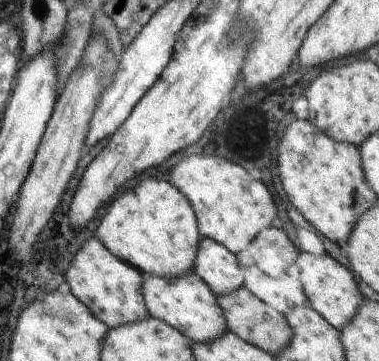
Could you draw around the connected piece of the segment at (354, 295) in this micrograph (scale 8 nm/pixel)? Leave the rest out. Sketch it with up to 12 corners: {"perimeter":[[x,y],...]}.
{"perimeter":[[299,254],[297,290],[333,328],[363,304],[352,270]]}

